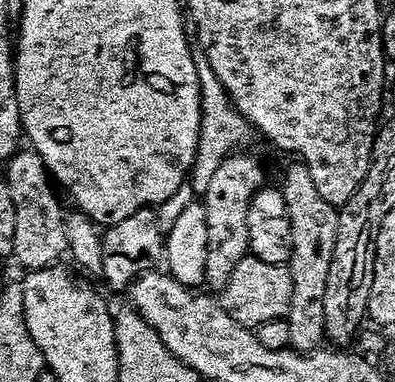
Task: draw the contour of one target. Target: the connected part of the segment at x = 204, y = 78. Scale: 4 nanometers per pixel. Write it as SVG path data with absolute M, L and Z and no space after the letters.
M202 55L197 58L198 78L200 79L200 139L196 147L194 162L190 165L188 182L195 194L201 195L208 191L208 183L212 179L212 174L216 167L225 157L230 156L239 148L238 145L246 137L248 122L240 115L240 111L232 103L228 91L216 79L216 73L208 63L208 59Z

